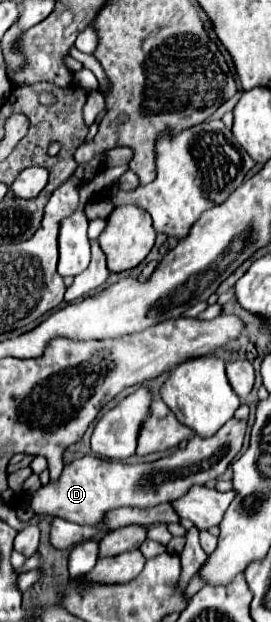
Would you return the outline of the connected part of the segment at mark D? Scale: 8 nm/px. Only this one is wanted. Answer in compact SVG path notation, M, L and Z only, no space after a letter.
M232 418L212 438L190 438L184 450L176 450L150 464L124 464L102 460L96 456L82 456L66 464L60 478L42 486L32 496L32 510L38 514L64 518L80 526L100 526L104 514L122 506L150 508L162 502L172 502L188 492L190 486L204 486L226 472L228 464L242 450L246 420Z

